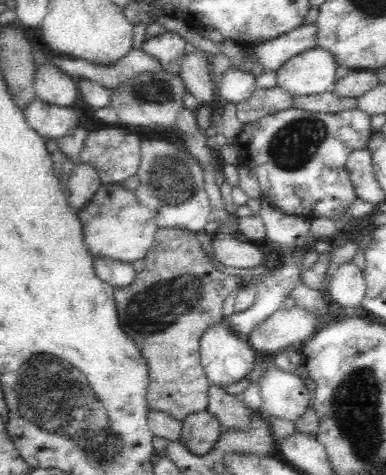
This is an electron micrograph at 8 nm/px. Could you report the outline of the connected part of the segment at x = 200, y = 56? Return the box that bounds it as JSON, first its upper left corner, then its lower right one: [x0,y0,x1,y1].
[180,51,216,105]

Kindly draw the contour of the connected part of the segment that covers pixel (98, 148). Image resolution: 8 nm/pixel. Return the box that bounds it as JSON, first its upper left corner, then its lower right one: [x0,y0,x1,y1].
[72,125,141,184]

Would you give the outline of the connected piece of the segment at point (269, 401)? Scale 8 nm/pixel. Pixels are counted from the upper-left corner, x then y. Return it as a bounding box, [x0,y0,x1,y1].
[258,364,312,423]

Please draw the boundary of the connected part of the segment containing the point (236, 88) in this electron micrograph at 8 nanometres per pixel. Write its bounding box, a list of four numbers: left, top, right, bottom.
[218,66,259,103]

